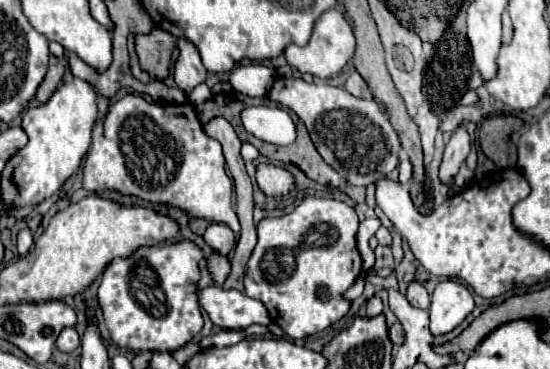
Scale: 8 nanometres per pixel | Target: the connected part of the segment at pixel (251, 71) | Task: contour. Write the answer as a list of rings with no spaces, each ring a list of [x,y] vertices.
[[[249,64],[249,66],[239,66],[231,72],[231,86],[245,94],[245,96],[267,96],[267,92],[273,86],[273,70],[263,66],[263,64]]]

